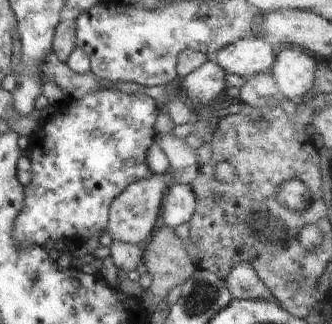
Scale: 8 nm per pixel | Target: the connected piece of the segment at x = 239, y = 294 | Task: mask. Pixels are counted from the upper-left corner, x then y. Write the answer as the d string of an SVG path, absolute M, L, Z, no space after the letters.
M239 261L235 264L225 280L227 289L231 292L233 298L275 302L281 308L281 303L265 287L249 261Z

